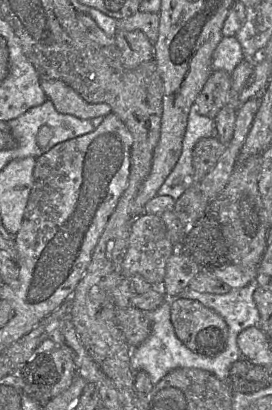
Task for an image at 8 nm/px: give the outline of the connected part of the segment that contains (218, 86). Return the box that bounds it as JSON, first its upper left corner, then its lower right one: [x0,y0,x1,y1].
[195,70,231,119]

